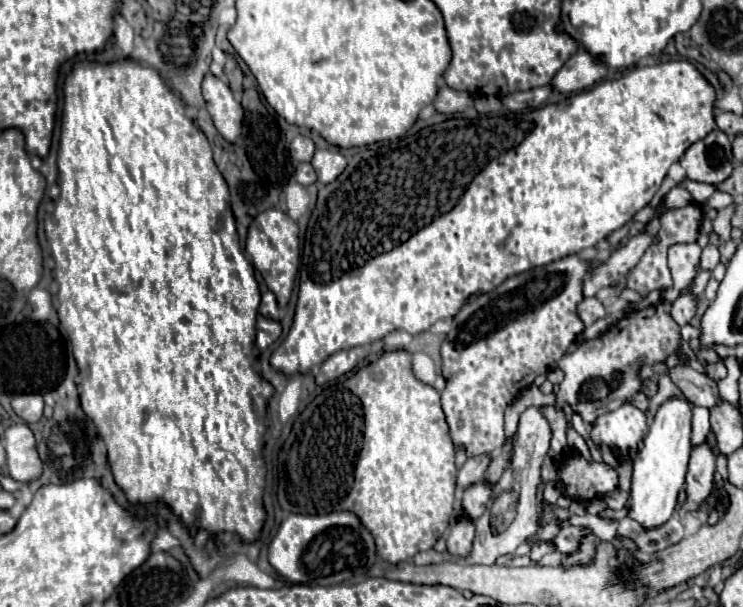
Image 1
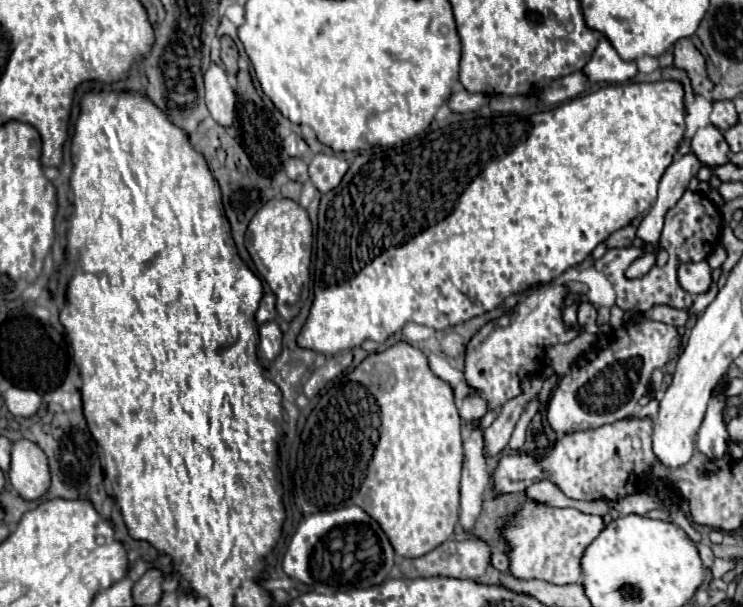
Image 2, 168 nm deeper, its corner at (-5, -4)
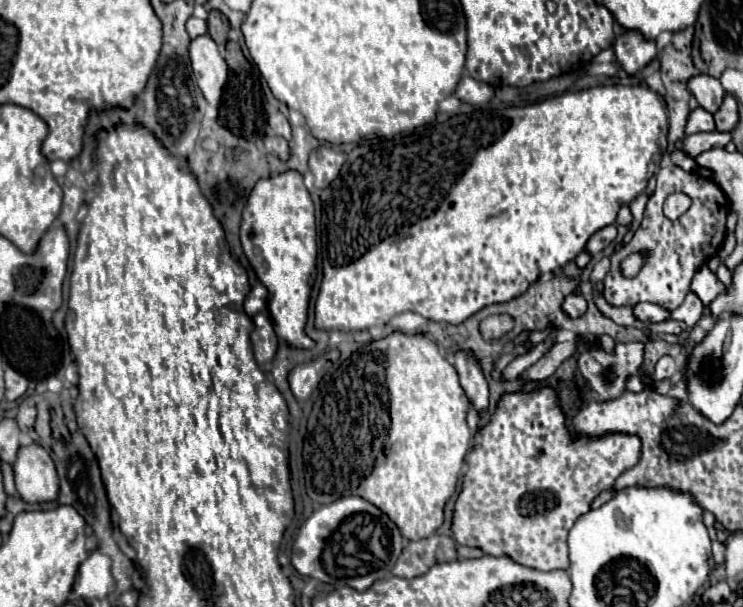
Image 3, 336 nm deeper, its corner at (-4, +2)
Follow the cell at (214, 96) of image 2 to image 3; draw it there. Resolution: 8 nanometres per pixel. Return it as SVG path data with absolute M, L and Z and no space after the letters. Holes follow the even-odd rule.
M205 33L191 39L189 59L193 65L193 75L203 97L217 107L221 99L223 85L227 81L227 63L219 51L219 45Z

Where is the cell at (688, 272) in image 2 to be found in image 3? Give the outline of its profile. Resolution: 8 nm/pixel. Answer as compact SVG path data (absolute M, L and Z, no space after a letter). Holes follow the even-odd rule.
M703 265L703 267L695 273L695 277L693 277L691 291L695 291L695 293L699 295L699 299L703 301L703 305L709 307L711 301L725 291L725 285L715 277L715 273L711 273L711 271L707 269L707 265Z

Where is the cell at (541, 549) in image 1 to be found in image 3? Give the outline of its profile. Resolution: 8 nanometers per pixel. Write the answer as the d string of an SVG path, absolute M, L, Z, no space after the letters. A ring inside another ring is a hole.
M543 385L533 391L505 393L489 423L473 437L473 447L465 455L467 471L463 487L453 507L451 531L457 545L479 547L483 553L501 557L509 555L513 561L539 569L569 569L567 561L567 533L575 525L579 513L591 509L591 501L601 491L613 491L615 479L635 467L641 457L641 439L629 433L605 433L601 437L577 437L567 425L565 411L559 409L553 387Z

